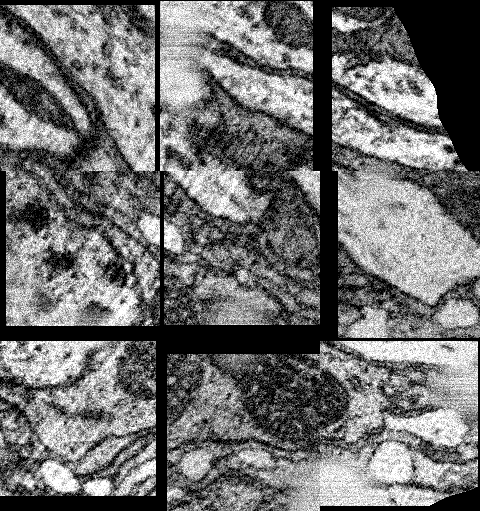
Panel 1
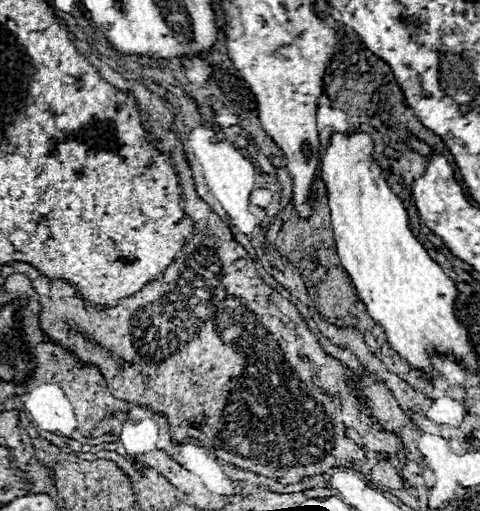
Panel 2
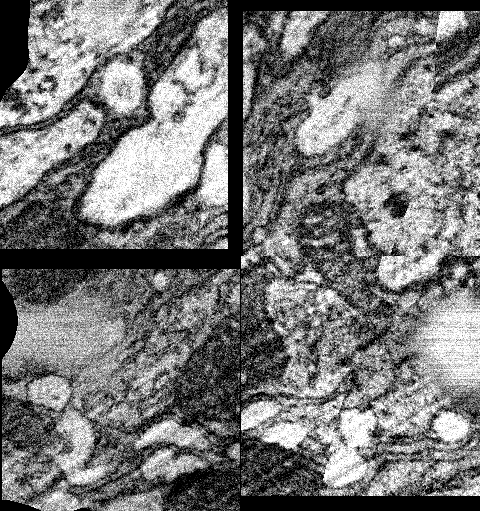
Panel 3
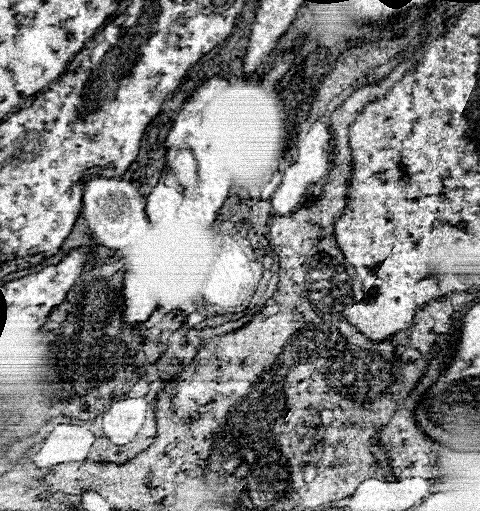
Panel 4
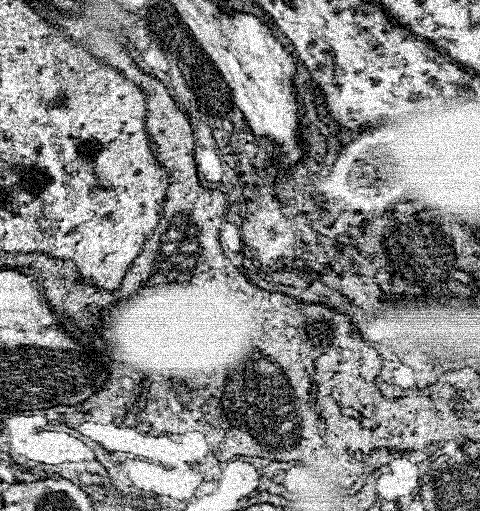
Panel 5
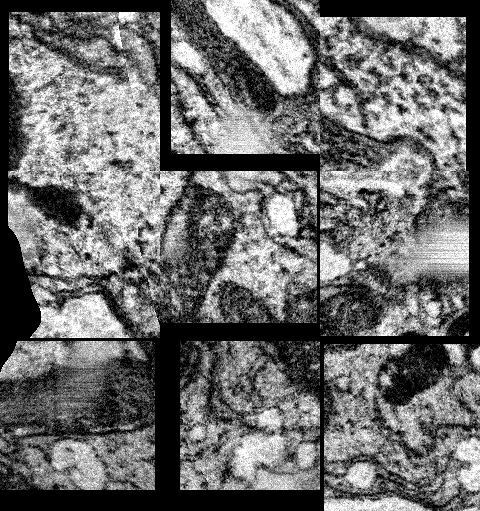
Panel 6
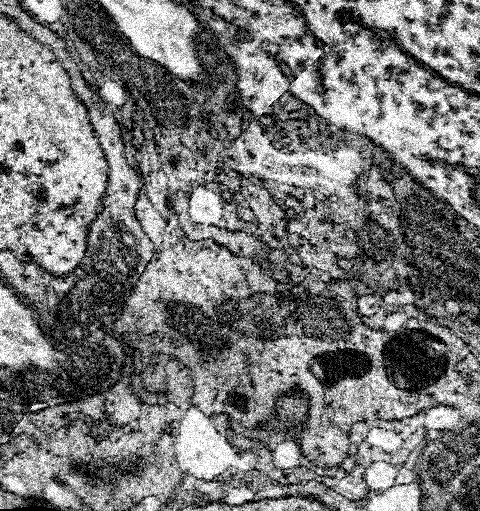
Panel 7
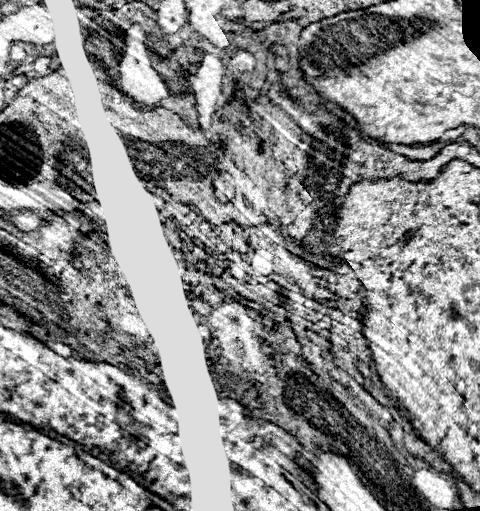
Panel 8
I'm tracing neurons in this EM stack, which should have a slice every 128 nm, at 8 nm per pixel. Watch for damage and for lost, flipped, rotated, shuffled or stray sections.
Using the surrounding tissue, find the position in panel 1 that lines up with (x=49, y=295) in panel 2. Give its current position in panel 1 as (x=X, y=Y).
(x=24, y=390)

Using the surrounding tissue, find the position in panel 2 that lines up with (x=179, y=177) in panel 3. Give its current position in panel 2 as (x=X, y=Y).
(x=343, y=245)

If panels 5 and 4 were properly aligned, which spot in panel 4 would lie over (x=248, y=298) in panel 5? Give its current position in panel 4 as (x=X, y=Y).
(x=259, y=332)

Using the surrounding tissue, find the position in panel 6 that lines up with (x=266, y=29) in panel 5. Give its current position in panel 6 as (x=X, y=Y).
(x=296, y=24)

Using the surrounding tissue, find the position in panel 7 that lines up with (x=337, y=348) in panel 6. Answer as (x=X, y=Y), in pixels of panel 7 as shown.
(x=271, y=332)

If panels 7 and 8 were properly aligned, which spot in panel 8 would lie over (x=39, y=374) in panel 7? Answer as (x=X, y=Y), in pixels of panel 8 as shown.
(x=366, y=74)

